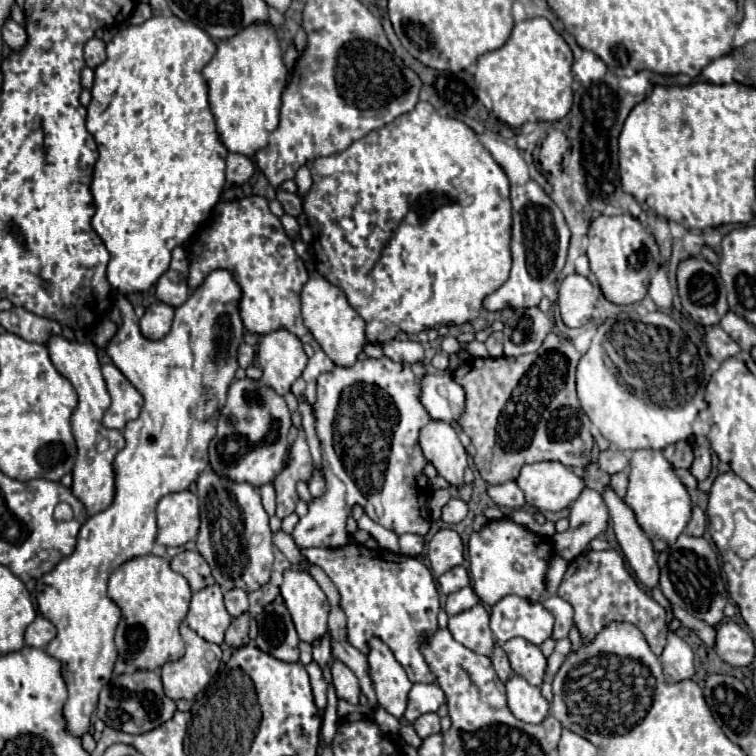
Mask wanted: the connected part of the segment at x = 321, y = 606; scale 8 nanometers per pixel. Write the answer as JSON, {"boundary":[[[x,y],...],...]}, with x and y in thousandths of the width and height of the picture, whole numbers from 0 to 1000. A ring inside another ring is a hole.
{"boundary":[[[381,753],[370,784],[389,819],[397,848],[415,851],[434,837],[437,798],[410,758]]]}

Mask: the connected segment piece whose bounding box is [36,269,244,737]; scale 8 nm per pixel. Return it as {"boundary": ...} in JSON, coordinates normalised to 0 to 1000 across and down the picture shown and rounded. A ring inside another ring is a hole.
{"boundary":[[[302,356],[278,358],[270,366],[267,377],[259,380],[238,406],[233,406],[228,435],[212,451],[198,451],[185,440],[184,421],[167,393],[156,393],[153,398],[161,414],[161,430],[156,433],[153,443],[140,456],[140,467],[146,470],[151,483],[167,496],[167,501],[188,520],[190,538],[183,554],[167,560],[167,573],[164,573],[167,591],[151,607],[151,620],[153,620],[151,665],[140,676],[127,679],[108,694],[98,731],[85,737],[63,761],[53,763],[48,774],[50,808],[77,835],[74,845],[63,851],[61,864],[77,872],[82,880],[82,896],[90,909],[90,925],[85,930],[87,967],[98,975],[108,975],[119,967],[119,951],[130,930],[130,917],[146,901],[148,885],[156,869],[156,861],[151,853],[151,837],[159,821],[159,803],[143,790],[143,779],[140,779],[143,761],[159,745],[180,734],[196,734],[201,729],[204,713],[206,713],[204,671],[209,660],[222,652],[246,649],[251,639],[257,639],[262,628],[278,615],[275,586],[286,575],[286,562],[280,554],[280,544],[286,544],[286,522],[291,521],[291,509],[304,509],[310,504],[310,491],[315,488],[312,462],[323,440],[323,430],[317,422],[317,396],[320,396],[320,382]],[[291,422],[302,422],[302,438],[307,438],[307,448],[302,451],[302,459],[296,462],[291,462],[286,448]]]}

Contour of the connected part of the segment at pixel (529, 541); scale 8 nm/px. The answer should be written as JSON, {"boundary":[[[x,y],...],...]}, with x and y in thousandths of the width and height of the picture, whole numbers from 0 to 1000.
{"boundary":[[[675,681],[646,689],[635,702],[627,702],[619,716],[622,758],[627,766],[627,784],[640,800],[656,800],[669,787],[685,787],[701,798],[714,798],[722,784],[722,755],[728,739],[735,734],[733,718],[712,705],[698,702]]]}

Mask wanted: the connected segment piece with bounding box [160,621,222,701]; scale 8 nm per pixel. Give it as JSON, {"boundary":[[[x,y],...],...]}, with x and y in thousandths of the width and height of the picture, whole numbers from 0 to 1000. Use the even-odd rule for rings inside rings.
{"boundary":[[[246,821],[238,827],[238,837],[241,837],[241,845],[243,845],[243,851],[246,851],[246,864],[243,864],[243,869],[238,869],[235,874],[217,877],[217,880],[212,882],[212,896],[214,896],[214,903],[217,903],[217,917],[220,917],[225,925],[230,925],[230,927],[235,927],[235,925],[249,925],[249,927],[251,927],[251,925],[257,925],[259,917],[265,917],[265,914],[275,906],[280,890],[286,888],[286,882],[288,882],[288,877],[291,877],[294,861],[291,861],[288,853],[275,851],[275,848],[270,848],[267,843],[262,843],[262,840],[249,829]]]}

